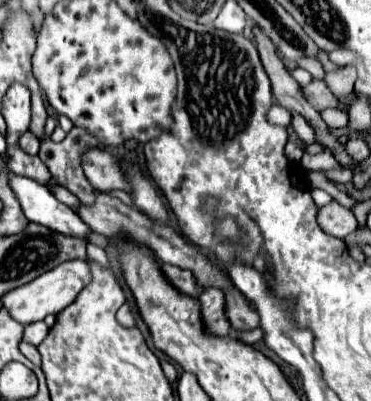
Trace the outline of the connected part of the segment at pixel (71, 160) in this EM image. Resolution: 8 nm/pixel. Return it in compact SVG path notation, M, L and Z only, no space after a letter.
M72 128L68 136L56 144L52 140L40 146L40 160L48 166L52 176L80 198L82 204L92 206L96 200L96 190L90 186L88 178L80 168L80 154L88 148L98 146L98 140L90 136L84 128Z

